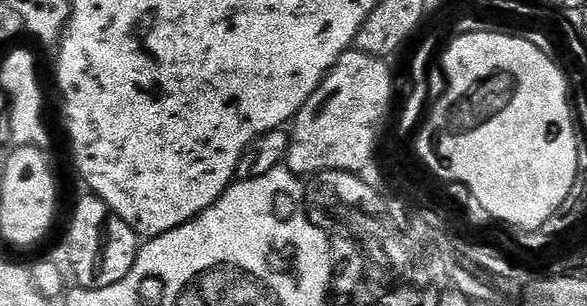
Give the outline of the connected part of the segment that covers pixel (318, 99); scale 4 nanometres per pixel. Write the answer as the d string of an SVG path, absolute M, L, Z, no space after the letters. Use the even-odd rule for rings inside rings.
M355 48L347 50L339 58L320 88L312 92L293 120L292 141L286 153L285 169L299 176L317 176L326 170L356 172L359 166L366 163L378 118L385 110L386 100L396 94L394 74L389 64L389 61Z

